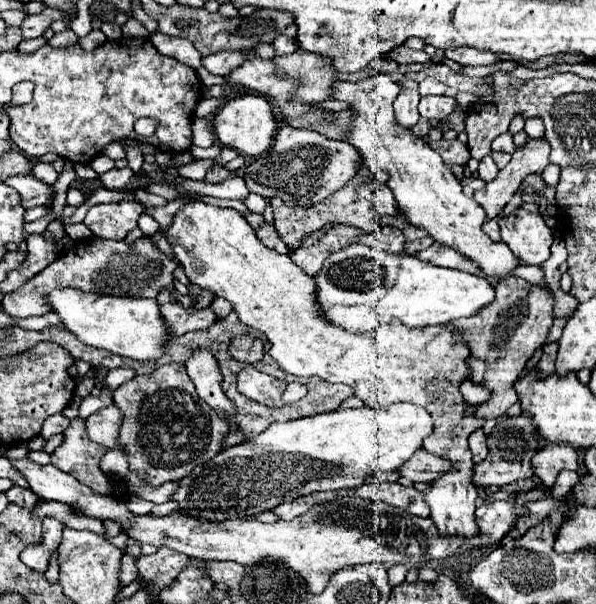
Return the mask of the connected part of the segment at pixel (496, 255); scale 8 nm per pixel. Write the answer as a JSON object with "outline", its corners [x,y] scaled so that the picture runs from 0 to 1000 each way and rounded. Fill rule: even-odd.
{"outline":[[[631,123],[607,136],[567,136],[557,162],[581,166],[587,169],[587,179],[597,182],[591,219],[581,235],[587,235],[604,258],[614,262],[614,272],[628,285],[648,285],[654,291],[651,311],[661,318],[671,351],[695,374],[715,381],[728,397],[799,434],[815,460],[832,457],[849,464],[872,440],[872,430],[859,424],[859,414],[846,401],[826,401],[805,381],[805,371],[815,364],[815,351],[795,334],[795,328],[775,321],[775,305],[755,285],[745,265],[711,232],[664,205],[658,169],[664,166],[668,152],[668,139],[654,123]]]}

